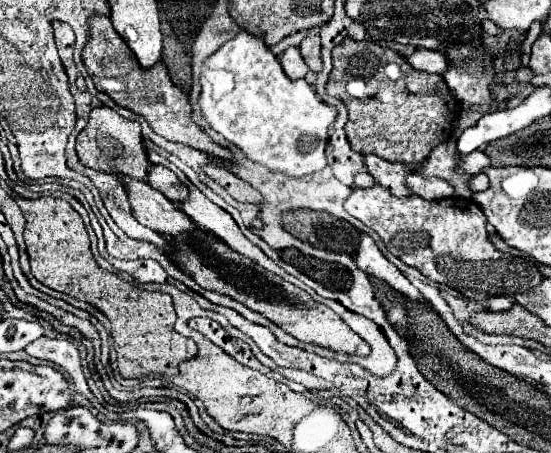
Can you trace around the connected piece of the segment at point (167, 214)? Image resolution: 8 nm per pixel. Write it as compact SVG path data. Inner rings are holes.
M121 178L121 182L129 192L129 204L131 204L133 216L143 226L167 236L177 236L193 228L193 220L187 218L161 192L153 190L145 180Z

